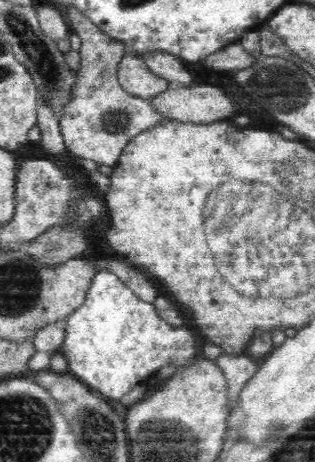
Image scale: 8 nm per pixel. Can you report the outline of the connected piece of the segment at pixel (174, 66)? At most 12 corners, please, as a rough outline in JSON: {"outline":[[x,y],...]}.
{"outline":[[163,51],[139,57],[172,86],[193,86],[179,58]]}

